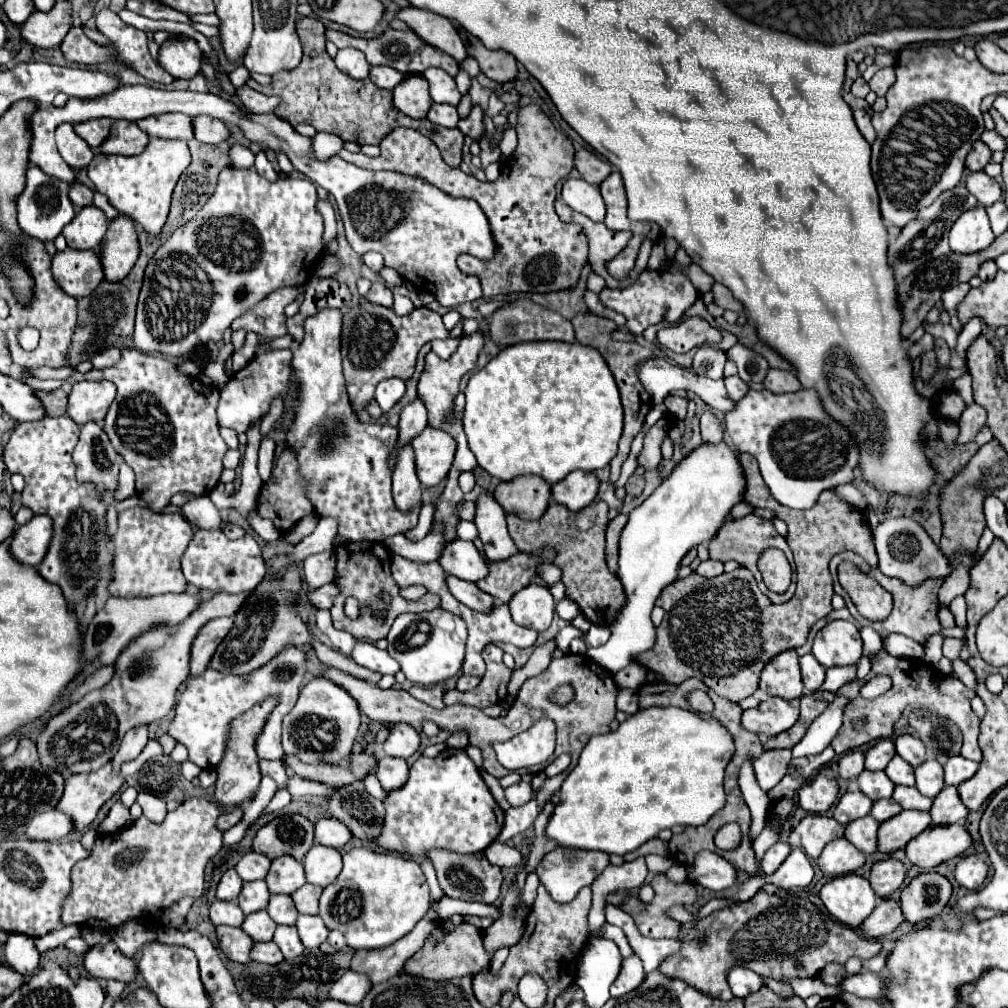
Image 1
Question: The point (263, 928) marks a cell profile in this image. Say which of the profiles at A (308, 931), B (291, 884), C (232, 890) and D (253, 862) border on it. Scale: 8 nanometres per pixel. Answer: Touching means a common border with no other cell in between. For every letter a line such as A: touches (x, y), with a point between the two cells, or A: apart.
A: apart
B: apart
C: apart
D: apart

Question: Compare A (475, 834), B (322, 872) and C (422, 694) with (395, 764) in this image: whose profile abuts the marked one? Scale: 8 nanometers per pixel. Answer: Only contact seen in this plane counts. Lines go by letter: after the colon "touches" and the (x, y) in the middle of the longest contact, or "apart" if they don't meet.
A: touches (401, 786)
B: apart
C: apart

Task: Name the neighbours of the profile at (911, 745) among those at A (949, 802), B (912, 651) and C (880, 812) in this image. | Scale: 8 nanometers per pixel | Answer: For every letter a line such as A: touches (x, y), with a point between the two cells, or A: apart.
A: apart
B: apart
C: apart

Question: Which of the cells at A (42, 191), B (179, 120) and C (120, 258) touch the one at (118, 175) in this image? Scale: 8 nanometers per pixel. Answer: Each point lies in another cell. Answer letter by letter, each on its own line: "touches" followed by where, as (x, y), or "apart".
A: apart
B: touches (169, 138)
C: touches (129, 219)

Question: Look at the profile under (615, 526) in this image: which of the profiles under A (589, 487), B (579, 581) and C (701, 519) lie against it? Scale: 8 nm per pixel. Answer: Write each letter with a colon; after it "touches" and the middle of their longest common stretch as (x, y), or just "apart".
A: apart
B: touches (605, 549)
C: touches (618, 544)

